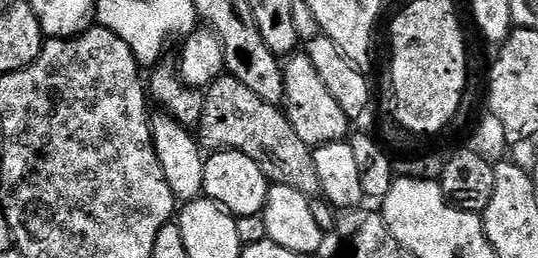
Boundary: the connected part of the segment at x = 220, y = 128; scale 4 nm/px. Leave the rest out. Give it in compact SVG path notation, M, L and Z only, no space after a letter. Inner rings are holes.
M222 75L204 90L205 102L199 126L199 141L206 150L234 149L259 163L259 171L270 183L295 187L306 195L321 193L319 171L315 171L313 149L299 135L278 106L263 103L255 91L239 83L239 79Z

